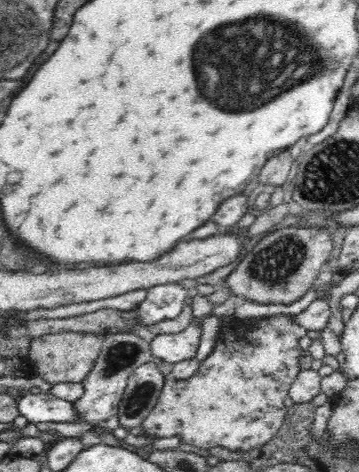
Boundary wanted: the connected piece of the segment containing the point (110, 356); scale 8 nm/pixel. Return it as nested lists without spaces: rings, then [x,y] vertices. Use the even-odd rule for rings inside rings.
[[[129,333],[105,334],[103,337],[102,353],[96,358],[94,367],[84,384],[84,393],[78,401],[76,408],[84,421],[91,425],[106,428],[110,431],[120,425],[118,421],[118,407],[122,399],[128,376],[139,366],[152,362],[152,352],[148,341]]]

